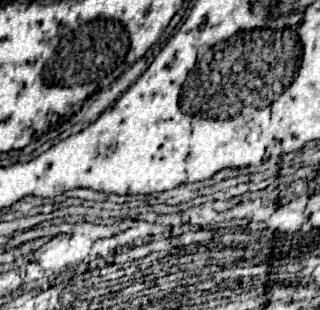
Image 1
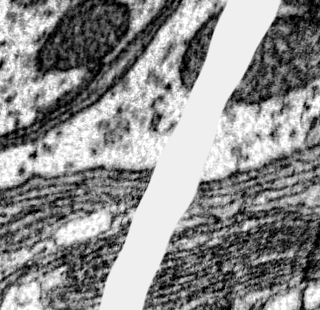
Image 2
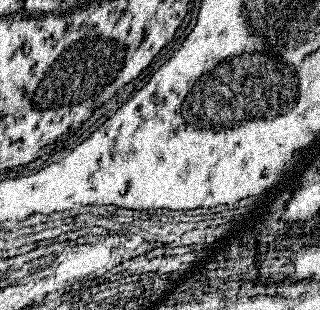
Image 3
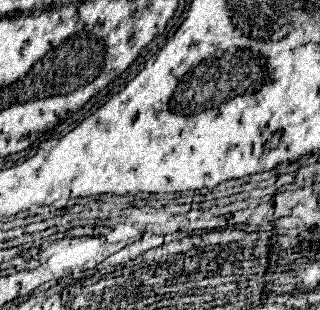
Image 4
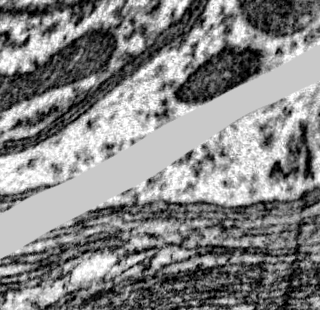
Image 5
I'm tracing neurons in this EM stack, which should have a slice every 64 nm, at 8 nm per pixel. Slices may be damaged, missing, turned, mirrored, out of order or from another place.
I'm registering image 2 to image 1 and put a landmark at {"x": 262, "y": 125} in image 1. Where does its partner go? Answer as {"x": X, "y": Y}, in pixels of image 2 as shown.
{"x": 303, "y": 106}

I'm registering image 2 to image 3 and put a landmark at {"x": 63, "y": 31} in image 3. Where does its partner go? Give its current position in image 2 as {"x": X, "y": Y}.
{"x": 59, "y": 1}

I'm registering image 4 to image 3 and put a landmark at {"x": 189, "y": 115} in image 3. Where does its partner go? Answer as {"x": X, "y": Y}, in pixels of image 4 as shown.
{"x": 178, "y": 104}

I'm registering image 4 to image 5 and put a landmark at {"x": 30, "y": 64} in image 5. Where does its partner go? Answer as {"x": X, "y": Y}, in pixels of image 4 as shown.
{"x": 10, "y": 71}

